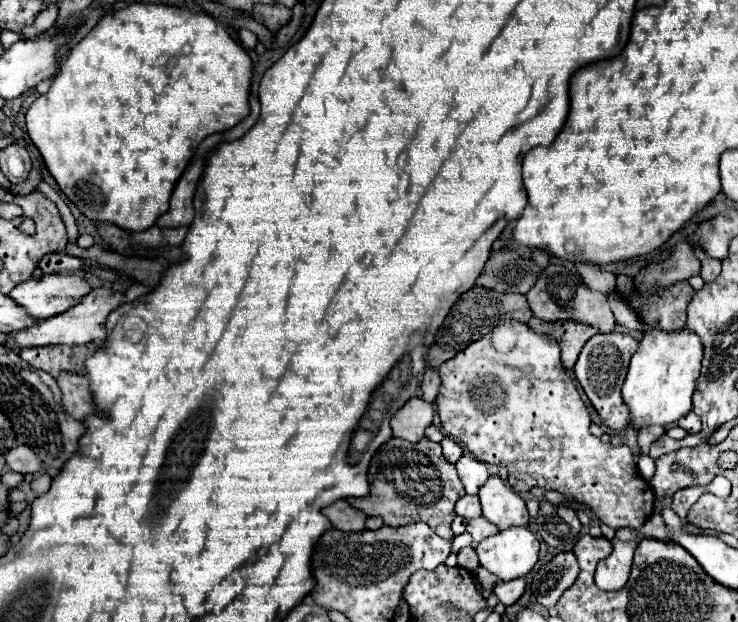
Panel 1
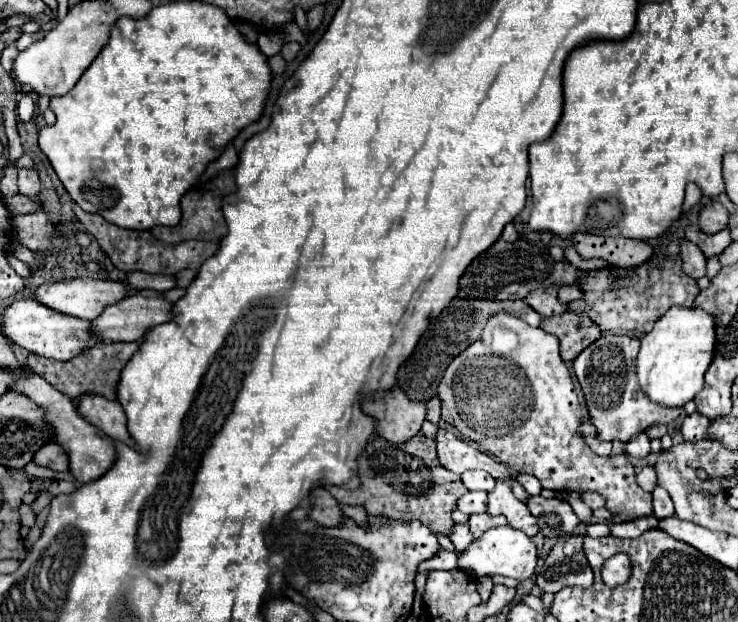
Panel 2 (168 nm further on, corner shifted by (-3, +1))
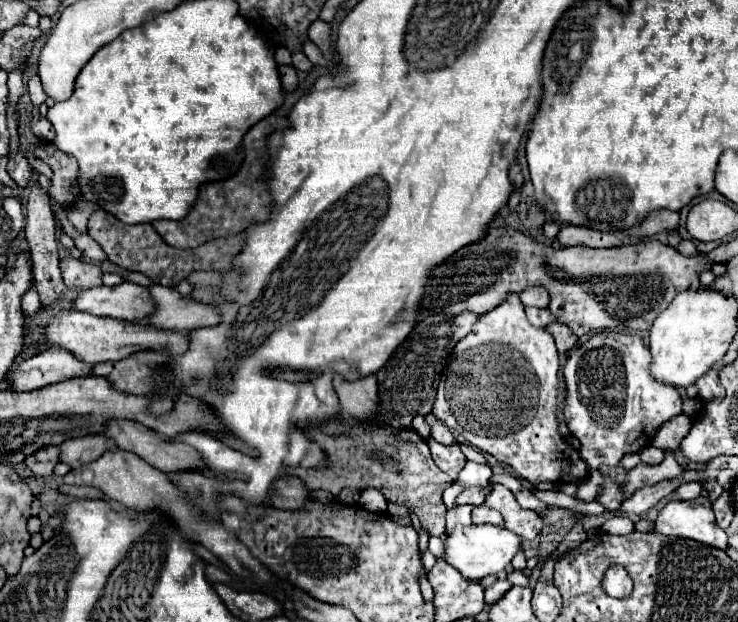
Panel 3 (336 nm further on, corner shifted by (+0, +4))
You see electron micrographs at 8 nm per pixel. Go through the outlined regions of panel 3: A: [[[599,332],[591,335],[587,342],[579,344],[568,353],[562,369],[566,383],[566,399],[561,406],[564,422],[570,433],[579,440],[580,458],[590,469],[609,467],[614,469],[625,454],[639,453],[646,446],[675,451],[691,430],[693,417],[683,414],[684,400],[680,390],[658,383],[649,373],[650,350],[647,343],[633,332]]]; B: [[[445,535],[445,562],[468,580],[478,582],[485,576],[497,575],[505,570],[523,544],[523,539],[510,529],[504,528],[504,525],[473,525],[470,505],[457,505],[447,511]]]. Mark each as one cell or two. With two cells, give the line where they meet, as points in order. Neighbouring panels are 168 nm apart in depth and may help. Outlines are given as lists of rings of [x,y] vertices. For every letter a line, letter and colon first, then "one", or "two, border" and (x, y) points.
A: two, border (682, 413), (665, 421), (654, 432), (651, 444)
B: two, border (472, 525), (459, 525), (446, 535)

